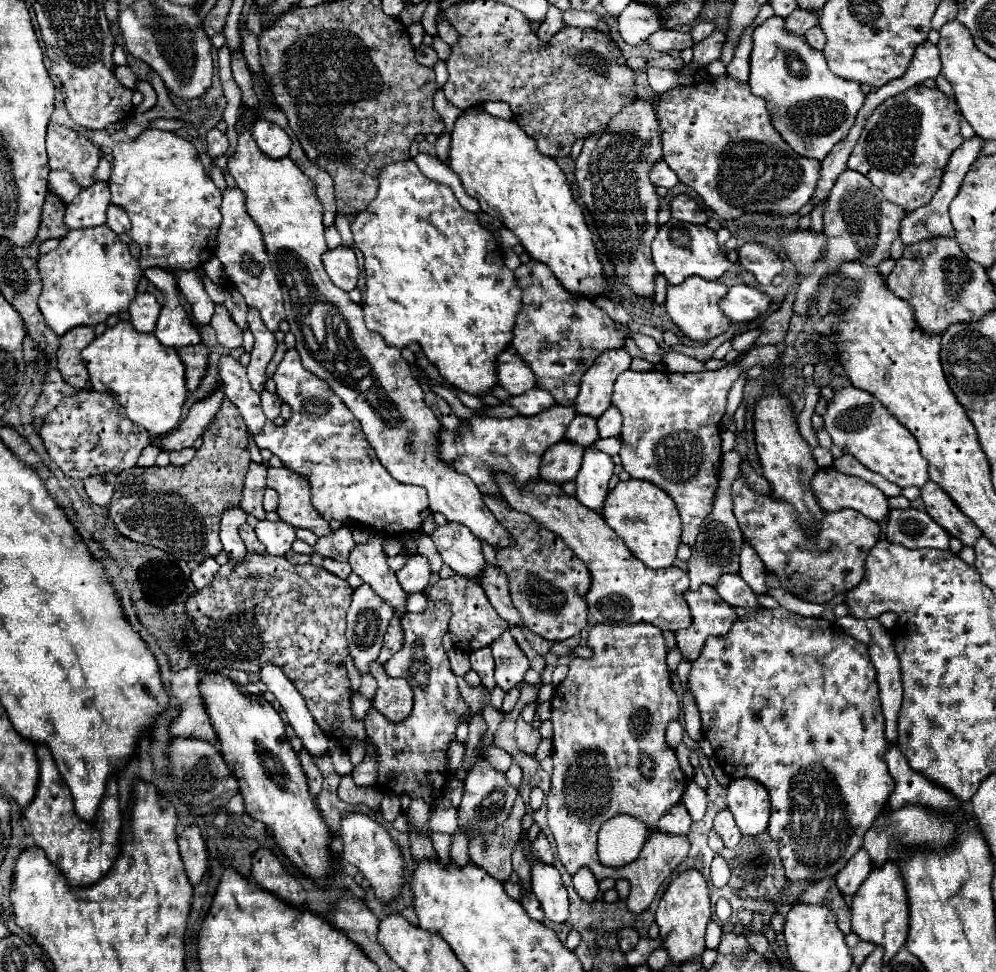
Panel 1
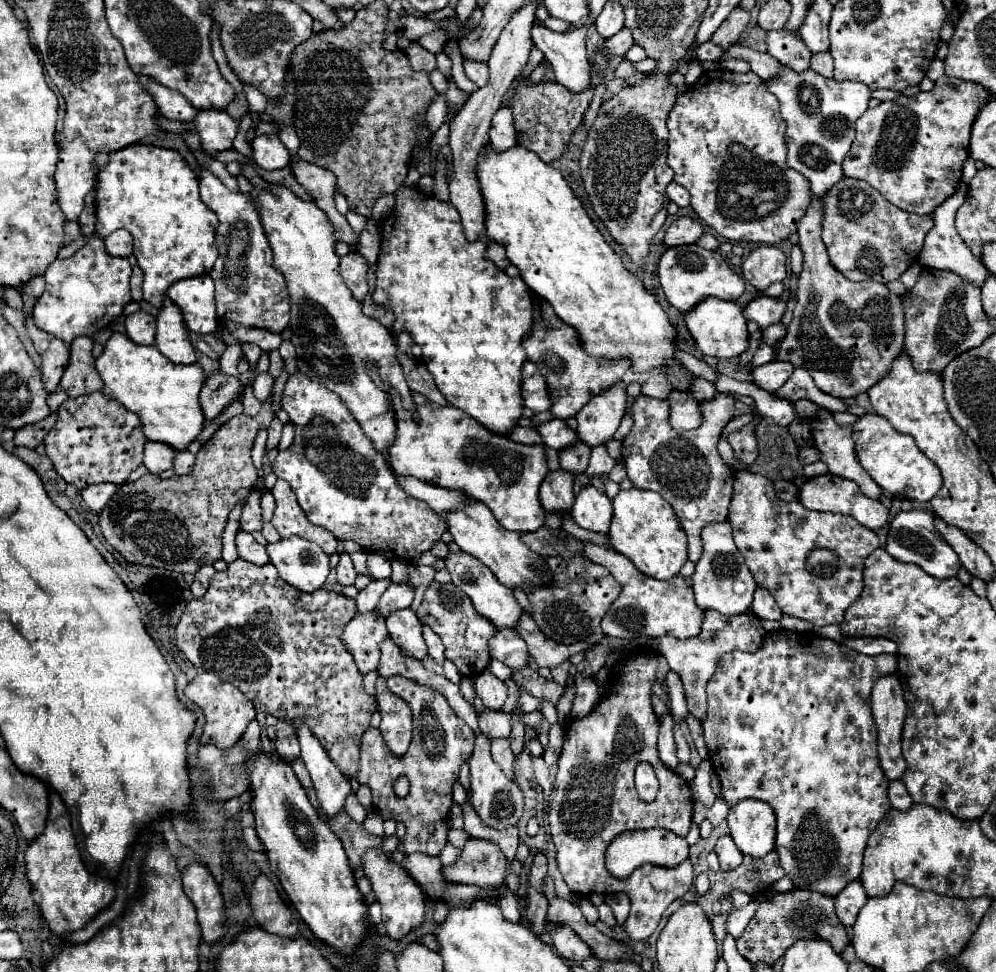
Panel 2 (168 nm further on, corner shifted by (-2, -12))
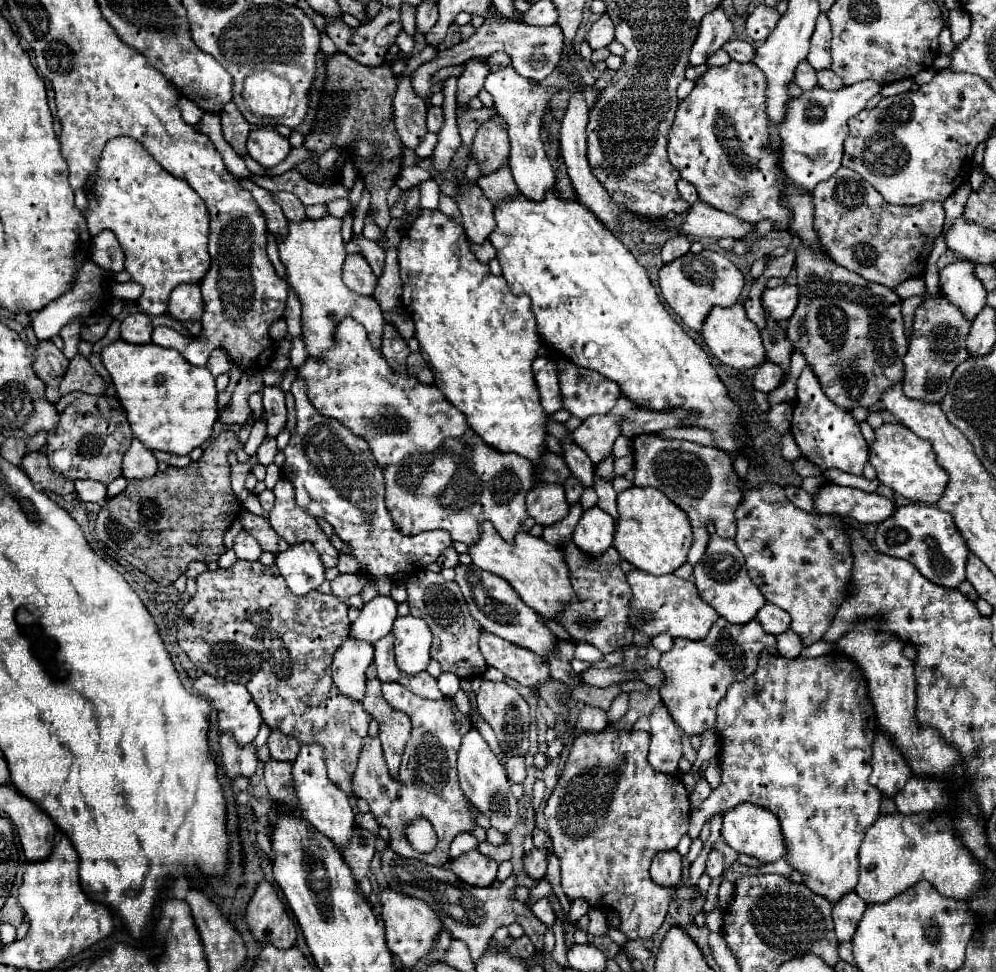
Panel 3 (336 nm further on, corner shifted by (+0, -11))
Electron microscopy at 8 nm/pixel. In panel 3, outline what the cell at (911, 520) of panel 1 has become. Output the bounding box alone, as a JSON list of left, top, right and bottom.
[875,503,969,589]

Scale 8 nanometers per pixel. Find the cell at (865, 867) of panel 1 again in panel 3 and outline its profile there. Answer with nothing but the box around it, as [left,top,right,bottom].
[833,893,867,941]

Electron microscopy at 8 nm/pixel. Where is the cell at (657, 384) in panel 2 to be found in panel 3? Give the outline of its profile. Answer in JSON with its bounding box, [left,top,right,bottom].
[575,415,621,465]

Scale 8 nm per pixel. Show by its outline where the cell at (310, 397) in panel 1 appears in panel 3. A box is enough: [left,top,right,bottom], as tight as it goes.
[283,379,453,577]

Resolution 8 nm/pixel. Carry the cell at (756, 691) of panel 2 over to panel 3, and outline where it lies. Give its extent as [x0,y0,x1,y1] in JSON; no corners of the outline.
[689,651,881,903]

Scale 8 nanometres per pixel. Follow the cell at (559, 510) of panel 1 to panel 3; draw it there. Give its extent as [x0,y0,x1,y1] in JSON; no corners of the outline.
[627,569,719,639]

